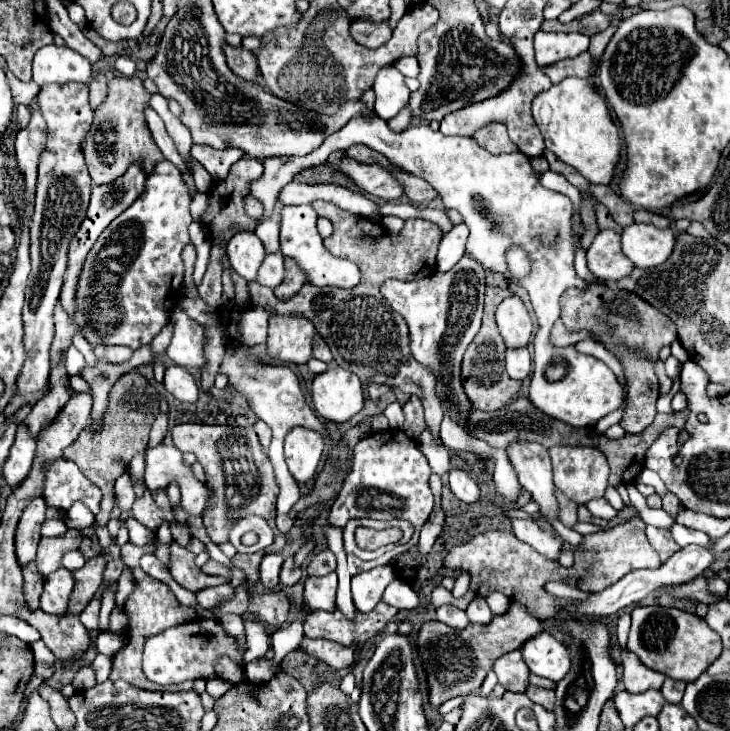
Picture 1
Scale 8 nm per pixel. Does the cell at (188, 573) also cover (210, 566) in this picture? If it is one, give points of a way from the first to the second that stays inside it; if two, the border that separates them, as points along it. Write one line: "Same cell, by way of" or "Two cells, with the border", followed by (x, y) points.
Two cells, with the border (201, 569), (201, 571), (204, 572), (204, 574), (210, 576), (223, 576), (226, 578), (230, 578)

